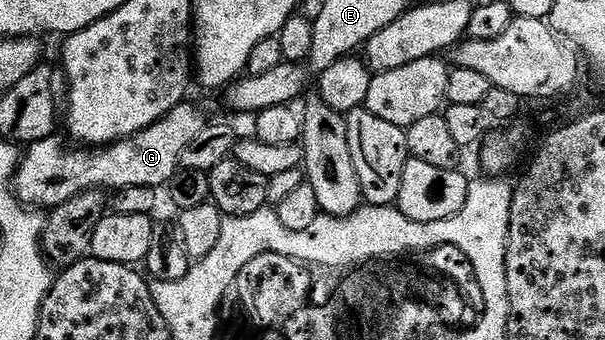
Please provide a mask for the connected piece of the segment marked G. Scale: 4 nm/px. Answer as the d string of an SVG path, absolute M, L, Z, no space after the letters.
M185 102L154 122L154 126L119 140L117 144L100 146L95 150L72 146L76 148L64 152L59 135L40 140L37 144L27 145L20 166L16 169L16 197L21 204L33 209L51 210L70 202L70 198L78 194L93 190L123 190L128 187L163 189L181 171L186 146L190 146L190 142L202 134L205 126L203 114L191 102Z

